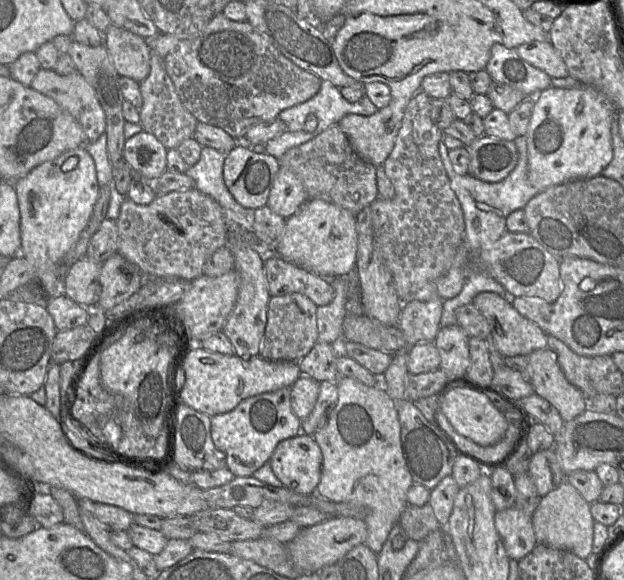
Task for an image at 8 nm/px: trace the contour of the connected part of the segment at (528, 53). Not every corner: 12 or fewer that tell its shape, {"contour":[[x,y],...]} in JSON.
{"contour":[[549,41],[516,48],[521,58],[551,78],[567,77],[567,66]]}

